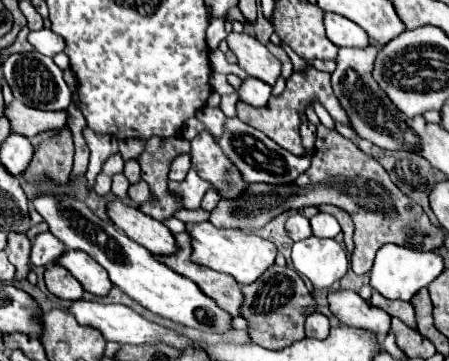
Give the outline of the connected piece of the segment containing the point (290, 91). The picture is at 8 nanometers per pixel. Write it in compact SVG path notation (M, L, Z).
M308 71L308 73L294 73L288 81L286 81L286 89L282 95L272 95L270 101L266 103L266 107L250 107L242 101L236 103L236 113L238 119L260 129L264 135L268 135L272 141L276 141L280 147L284 147L286 151L294 153L294 155L305 155L305 150L300 143L300 125L302 125L302 113L306 111L306 107L312 107L314 101L318 101L330 115L332 119L338 119L340 123L350 125L350 117L344 111L344 107L340 105L340 101L336 99L332 85L330 85L330 73L324 71Z

